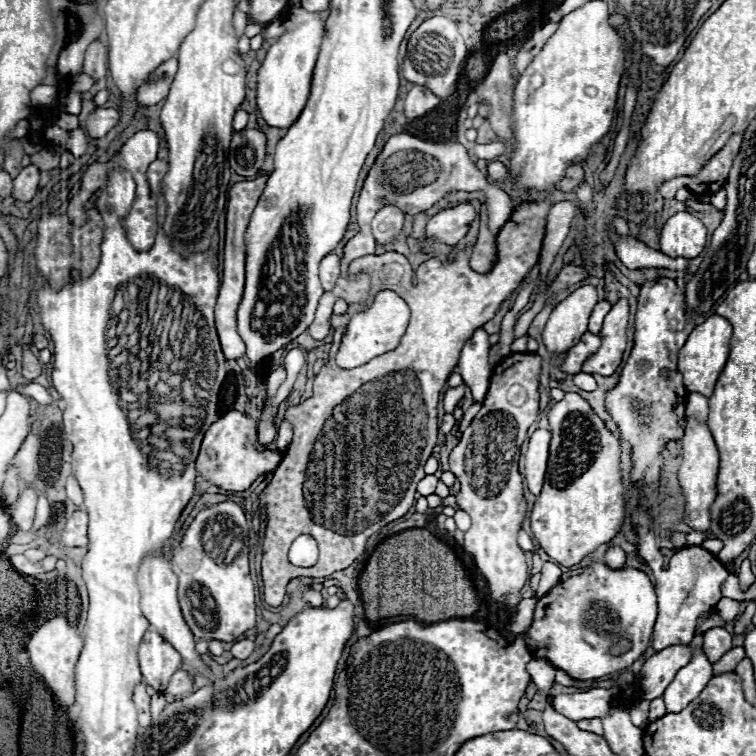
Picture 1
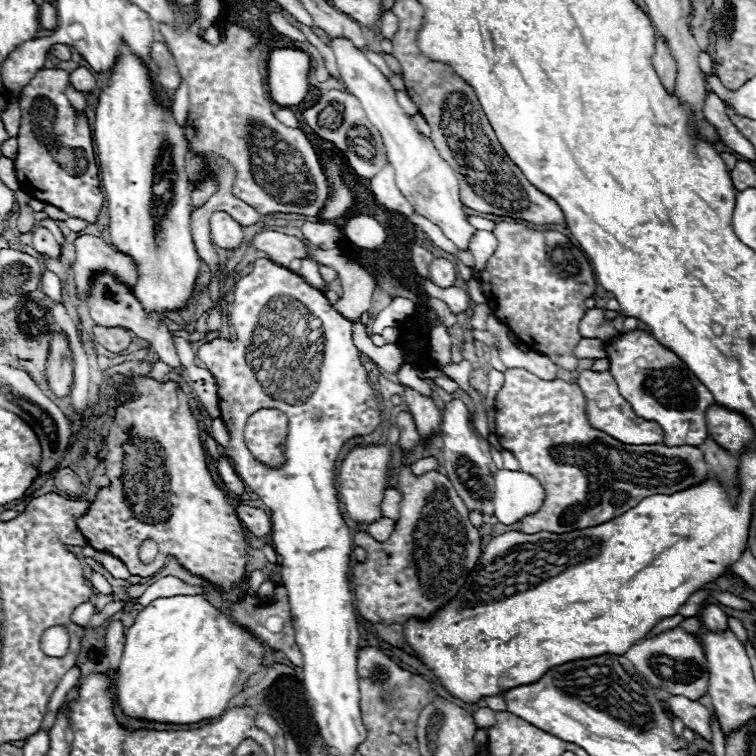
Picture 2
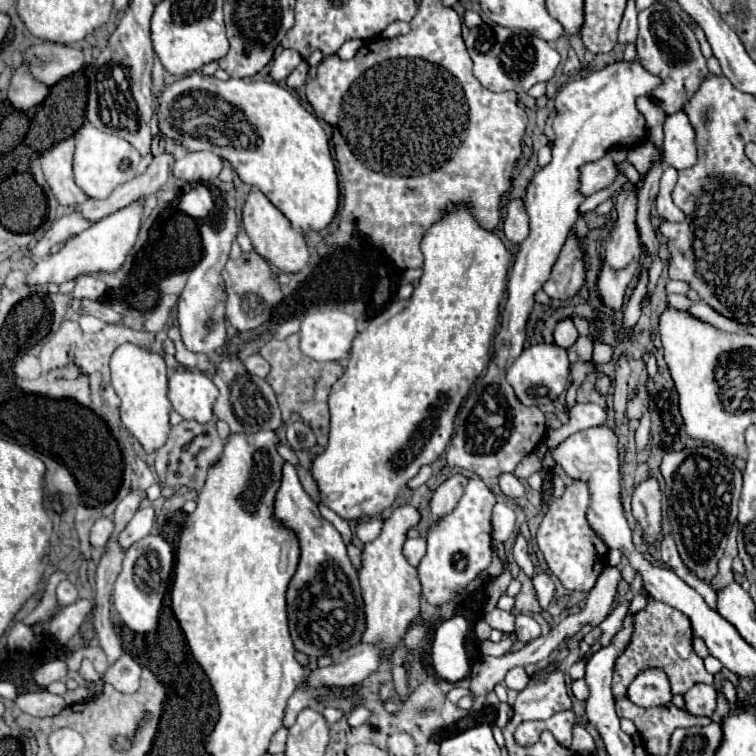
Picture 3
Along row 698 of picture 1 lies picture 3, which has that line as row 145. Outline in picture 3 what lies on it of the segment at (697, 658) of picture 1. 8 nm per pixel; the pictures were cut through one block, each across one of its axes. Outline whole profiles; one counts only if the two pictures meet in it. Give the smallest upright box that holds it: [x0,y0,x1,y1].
[664,112,696,170]

